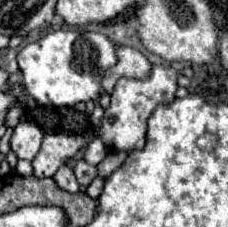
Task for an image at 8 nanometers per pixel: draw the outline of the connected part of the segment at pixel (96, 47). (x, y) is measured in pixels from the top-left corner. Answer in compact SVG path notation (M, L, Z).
M55 30L41 40L27 44L17 56L23 86L43 106L75 106L79 102L97 100L101 94L101 78L105 70L117 64L115 44L101 32Z

